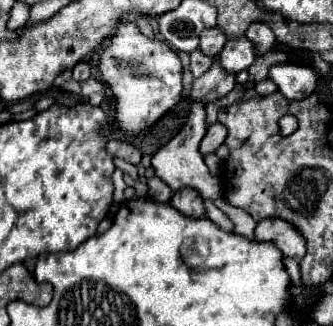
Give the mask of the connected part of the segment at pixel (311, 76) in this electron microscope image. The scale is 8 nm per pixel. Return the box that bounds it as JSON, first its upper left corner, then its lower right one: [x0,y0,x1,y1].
[269,63,317,99]

